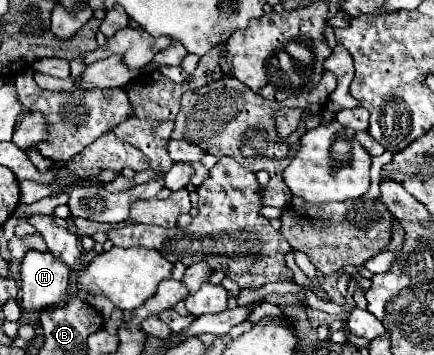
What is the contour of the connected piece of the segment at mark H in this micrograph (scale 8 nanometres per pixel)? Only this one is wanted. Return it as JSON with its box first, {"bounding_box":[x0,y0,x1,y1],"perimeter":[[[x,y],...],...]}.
{"bounding_box":[22,251,70,311],"perimeter":[[[28,251],[22,259],[22,309],[42,311],[60,303],[68,287],[70,269],[50,251]]]}

